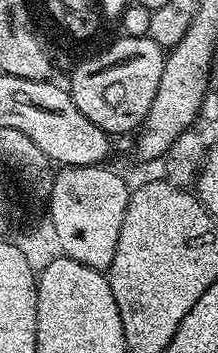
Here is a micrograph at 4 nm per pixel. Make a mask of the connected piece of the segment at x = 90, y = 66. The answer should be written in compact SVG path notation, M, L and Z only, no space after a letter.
M122 35L120 39L110 48L103 49L98 56L86 55L84 68L67 80L75 106L79 106L79 110L83 110L95 126L110 134L132 133L140 129L159 90L159 78L163 78L167 55L166 49L160 48L148 35Z

